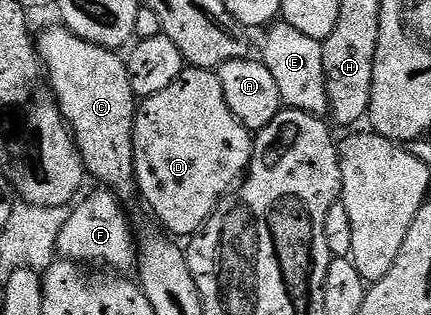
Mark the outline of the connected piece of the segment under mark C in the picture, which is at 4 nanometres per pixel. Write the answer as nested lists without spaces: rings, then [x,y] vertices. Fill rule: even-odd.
[[[55,23],[51,29],[37,34],[36,48],[42,64],[48,74],[50,90],[58,101],[58,109],[63,120],[74,134],[74,142],[78,145],[78,153],[86,172],[91,178],[98,180],[99,186],[105,187],[119,195],[134,193],[134,115],[136,98],[130,86],[130,76],[126,63],[115,50],[105,49],[96,43],[88,43],[80,39],[70,29],[61,23]]]

